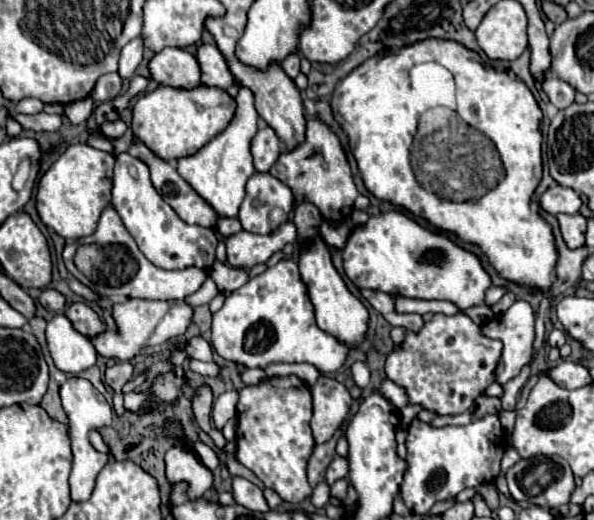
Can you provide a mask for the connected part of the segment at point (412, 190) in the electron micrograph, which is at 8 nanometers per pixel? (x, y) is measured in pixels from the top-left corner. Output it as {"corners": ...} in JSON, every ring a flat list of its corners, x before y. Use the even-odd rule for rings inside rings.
{"corners":[[427,38,427,40,419,40,419,42,413,42,401,48,399,54,389,54,383,58,373,56,365,60,363,64,359,64,333,90,331,108,333,108,335,120,343,126,343,130,349,136,349,146,353,150,353,156,357,160,365,186,373,196,387,200,395,206,401,206,413,212,415,216,429,220,433,226,455,232,459,238,477,244,489,256,489,262,499,272,499,276,503,276,505,280,529,284,541,292,549,290,549,286,555,282,555,262,557,262,555,240,553,240,551,226,545,220,541,220,539,214,531,212,531,196,541,182,541,130,539,130,539,124,541,124,543,114,531,90,525,86,525,82,483,66,479,54,461,46,459,42],[421,62,439,62,441,66,449,68,449,72,455,78,455,86,457,86,457,114,469,126,481,130,487,138,491,138,495,148,499,150,501,162,505,166,505,176,497,182,493,190,489,190,481,198,453,202,451,198,441,198,433,190,425,190,415,178,415,172,409,160,411,156,409,150,411,150,413,136,417,132,419,112,413,104,407,104,407,76,409,76,409,70]]}

